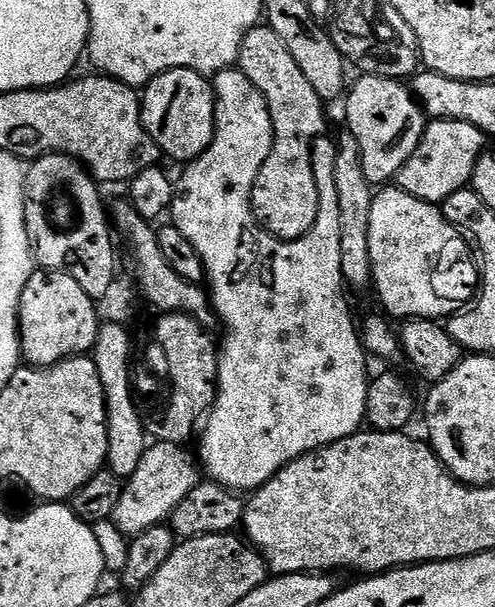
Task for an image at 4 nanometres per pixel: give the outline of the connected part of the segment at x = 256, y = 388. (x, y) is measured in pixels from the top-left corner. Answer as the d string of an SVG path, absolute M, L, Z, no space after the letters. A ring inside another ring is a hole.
M237 69L219 71L217 75L213 76L212 82L214 84L214 108L216 109L214 136L204 154L198 159L192 159L185 164L183 171L186 172L180 177L177 176L174 188L174 203L170 206L169 214L174 215L174 219L172 219L173 226L177 227L180 233L184 233L184 237L188 237L188 241L192 241L192 249L196 249L196 253L200 253L200 261L206 270L208 284L210 283L208 291L212 296L217 318L220 323L226 326L226 336L223 337L222 343L220 339L220 350L218 352L218 382L214 393L214 406L210 408L205 416L204 426L200 431L200 439L202 435L200 467L206 475L207 473L210 474L207 476L211 483L218 483L235 493L253 493L264 486L277 471L284 469L284 465L296 461L306 452L318 451L321 447L327 447L336 441L347 439L350 435L358 434L366 417L366 402L368 401L368 389L370 388L370 379L368 374L366 375L368 352L362 346L362 338L359 328L356 326L356 319L354 323L354 315L350 312L350 303L346 300L348 291L342 282L342 270L340 269L340 205L336 201L336 177L334 176L334 170L336 169L335 153L337 151L335 140L330 139L330 137L316 139L312 148L314 180L318 186L318 200L320 201L316 225L312 225L312 229L304 237L293 239L291 243L284 243L281 239L267 235L258 226L253 213L250 212L250 194L252 193L252 185L260 173L260 165L264 165L264 161L268 161L268 153L274 144L274 130L272 129L272 117L268 113L268 105L260 93L260 89L256 89L256 85L252 85L252 81L248 81L248 77L244 77L242 71Z

